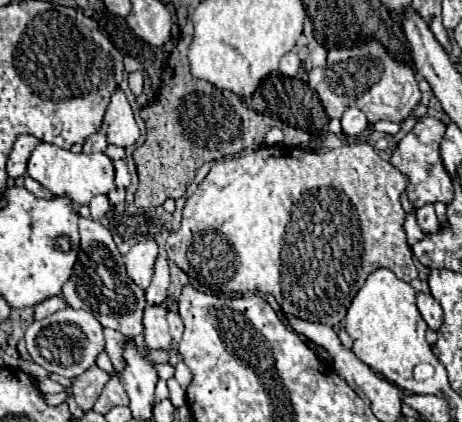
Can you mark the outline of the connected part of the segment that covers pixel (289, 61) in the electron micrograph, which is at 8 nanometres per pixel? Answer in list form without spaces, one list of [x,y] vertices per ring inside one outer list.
[[[287,53],[283,59],[281,59],[281,65],[279,65],[279,71],[287,77],[295,77],[301,69],[301,59],[295,55],[295,53]]]

